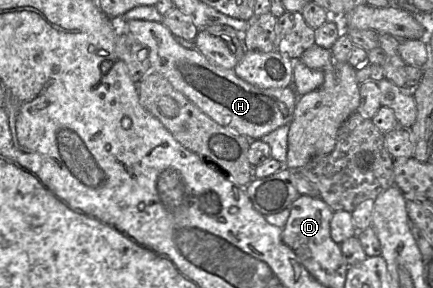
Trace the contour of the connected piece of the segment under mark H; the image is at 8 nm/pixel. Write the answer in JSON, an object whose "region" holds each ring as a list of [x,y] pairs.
{"region":[[[133,19],[126,22],[126,27],[148,49],[151,71],[165,77],[176,90],[218,124],[256,140],[292,122],[298,101],[293,86],[255,87],[238,77],[233,69],[214,64],[196,48],[180,45],[163,22]]]}

